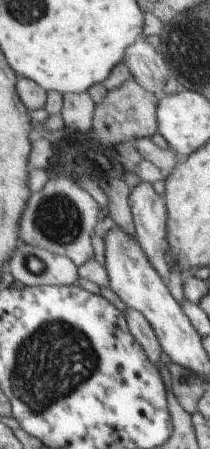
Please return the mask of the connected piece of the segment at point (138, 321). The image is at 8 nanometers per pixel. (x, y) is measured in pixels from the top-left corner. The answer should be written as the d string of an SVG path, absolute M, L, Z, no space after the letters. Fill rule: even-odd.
M128 307L125 311L126 316L129 317L130 334L134 336L134 340L136 340L138 344L142 345L146 356L148 356L148 360L150 360L150 362L158 368L158 372L160 372L159 366L162 363L160 356L163 351L154 329L138 310L132 310L132 308Z

